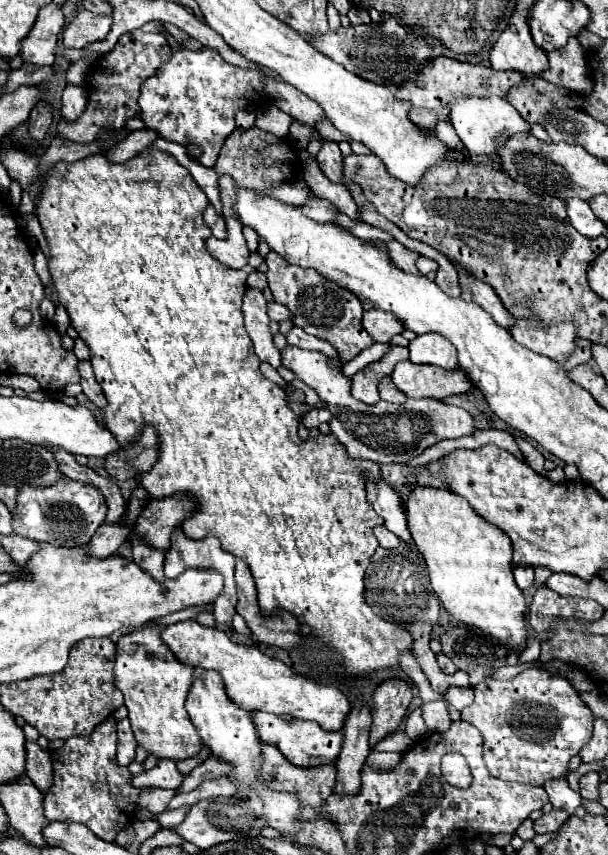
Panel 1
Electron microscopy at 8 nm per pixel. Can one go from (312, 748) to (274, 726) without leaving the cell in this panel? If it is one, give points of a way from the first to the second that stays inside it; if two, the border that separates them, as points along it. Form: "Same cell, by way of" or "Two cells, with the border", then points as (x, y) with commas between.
Same cell, by way of (293, 738)

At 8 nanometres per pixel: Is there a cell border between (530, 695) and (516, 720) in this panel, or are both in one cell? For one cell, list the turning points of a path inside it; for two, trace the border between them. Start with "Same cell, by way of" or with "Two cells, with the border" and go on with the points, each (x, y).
Same cell, by way of (523, 708)

